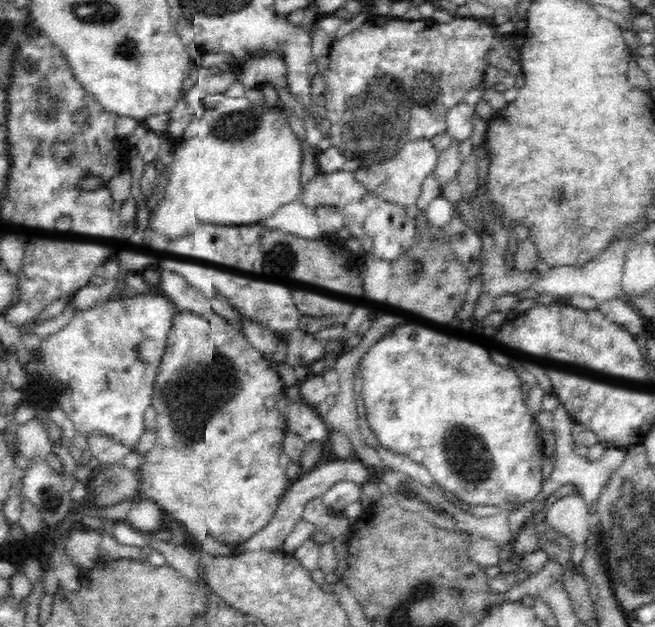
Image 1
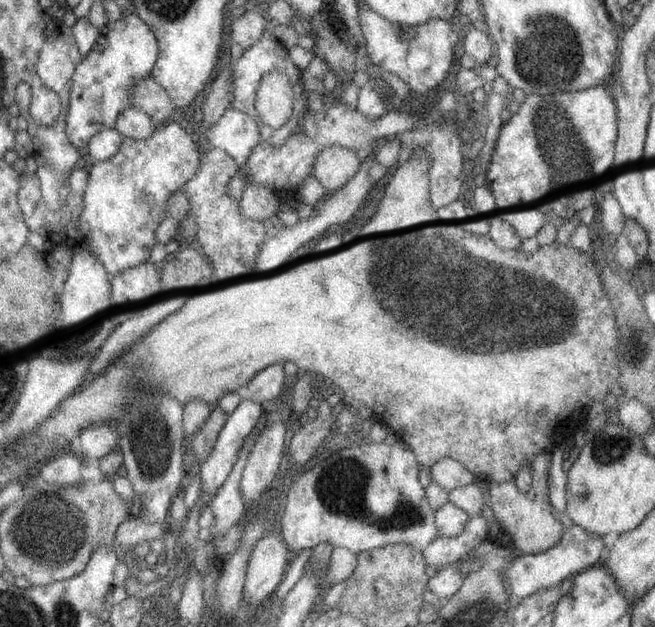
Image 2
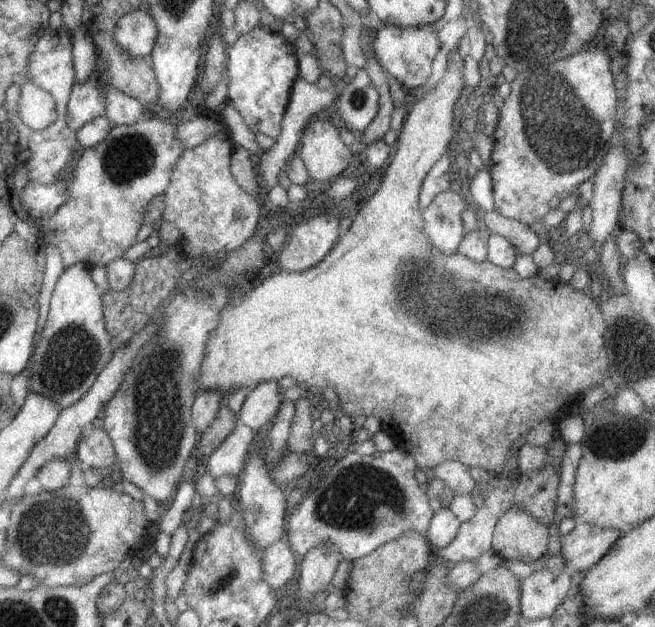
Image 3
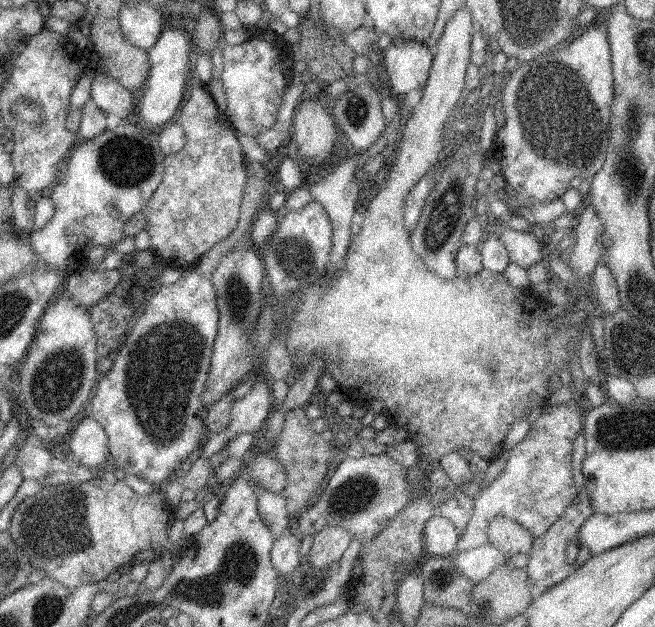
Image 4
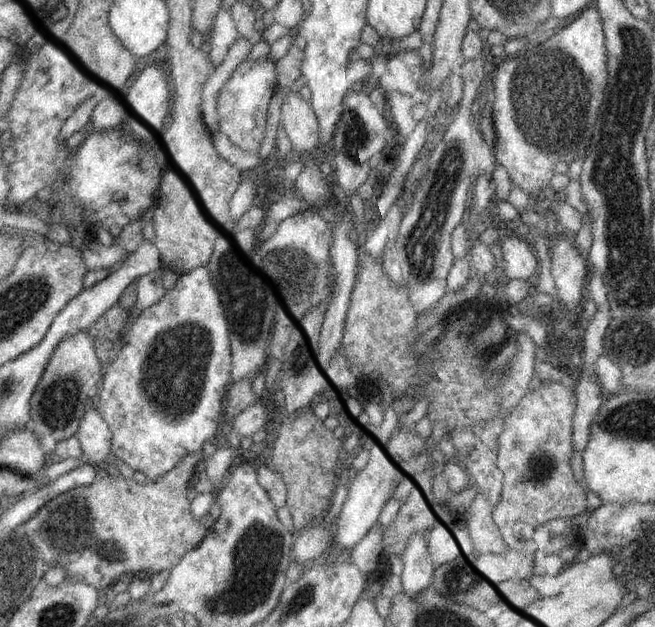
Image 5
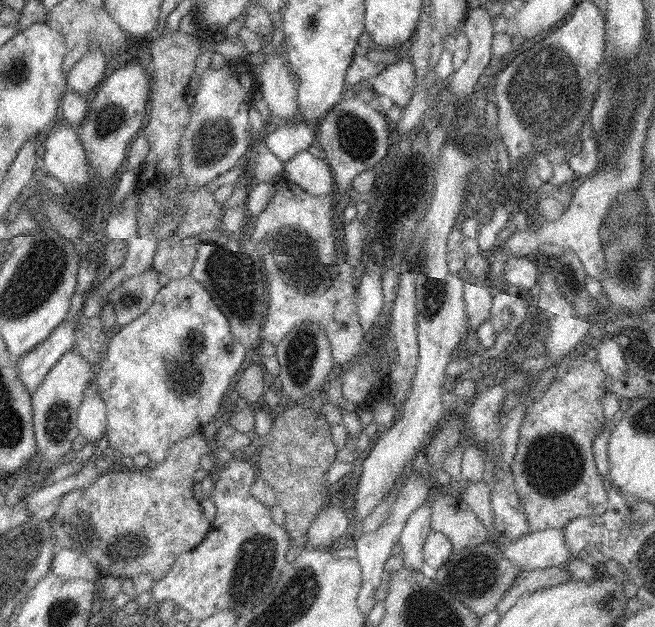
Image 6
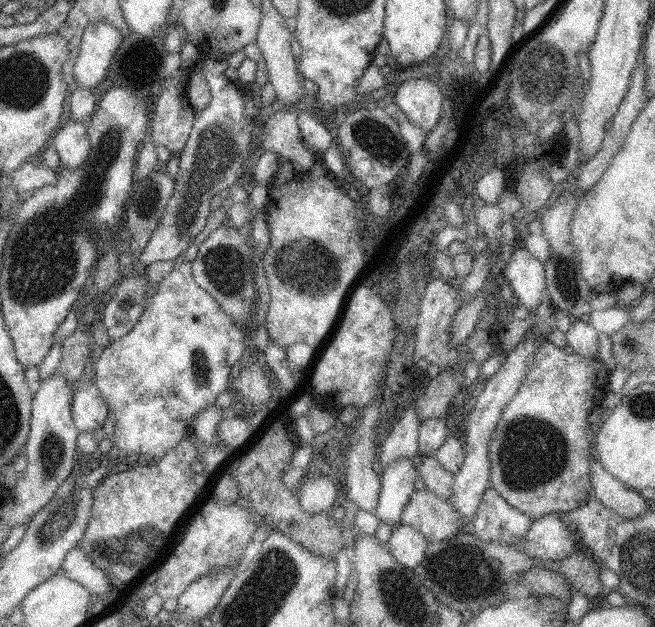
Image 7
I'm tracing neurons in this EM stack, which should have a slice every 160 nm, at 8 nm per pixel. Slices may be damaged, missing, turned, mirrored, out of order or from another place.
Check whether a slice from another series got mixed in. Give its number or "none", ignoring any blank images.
1

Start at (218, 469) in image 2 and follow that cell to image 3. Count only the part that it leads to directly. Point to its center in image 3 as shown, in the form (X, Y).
(229, 460)

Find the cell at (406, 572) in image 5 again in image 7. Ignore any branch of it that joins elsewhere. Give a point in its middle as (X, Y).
(396, 481)

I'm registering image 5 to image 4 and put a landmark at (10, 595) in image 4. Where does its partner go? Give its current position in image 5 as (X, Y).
(16, 600)

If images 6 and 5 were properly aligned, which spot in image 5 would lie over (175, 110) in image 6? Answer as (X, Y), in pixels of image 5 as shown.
(179, 128)

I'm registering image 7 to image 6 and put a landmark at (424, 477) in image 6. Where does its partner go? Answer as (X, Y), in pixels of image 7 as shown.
(402, 465)

